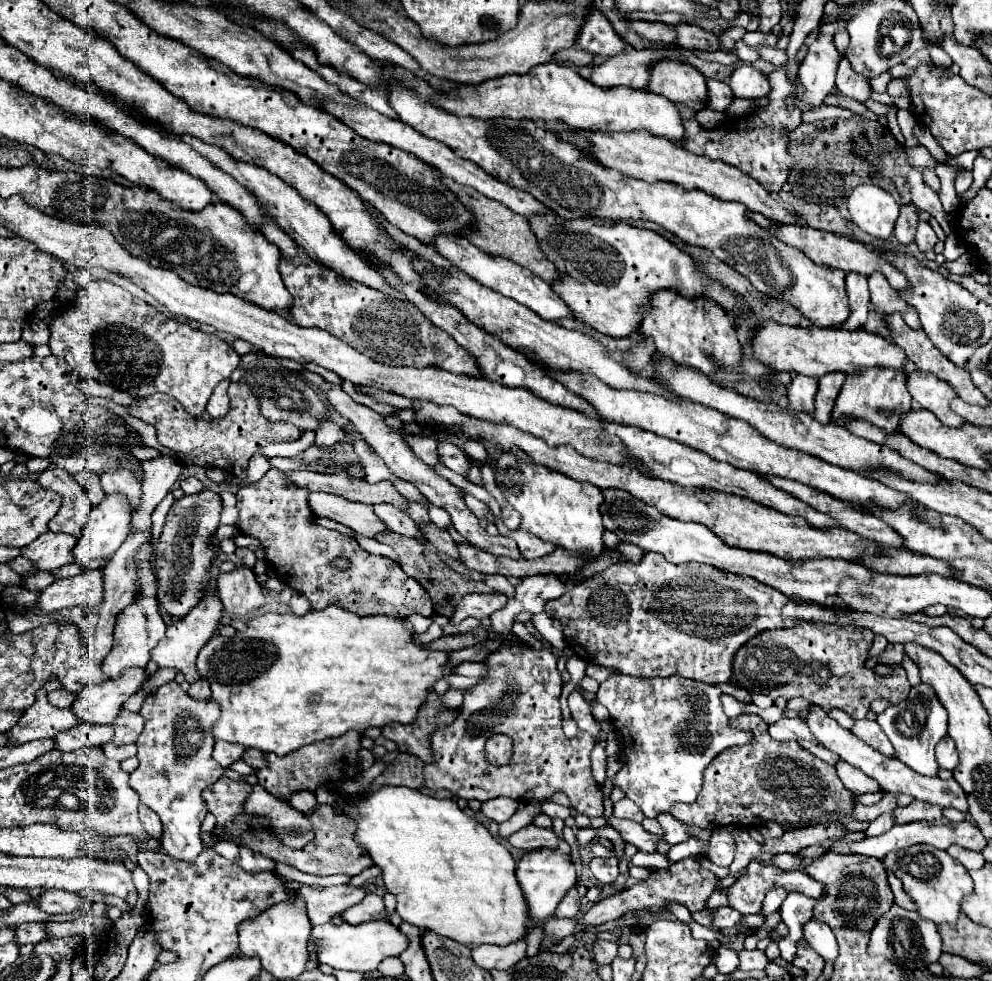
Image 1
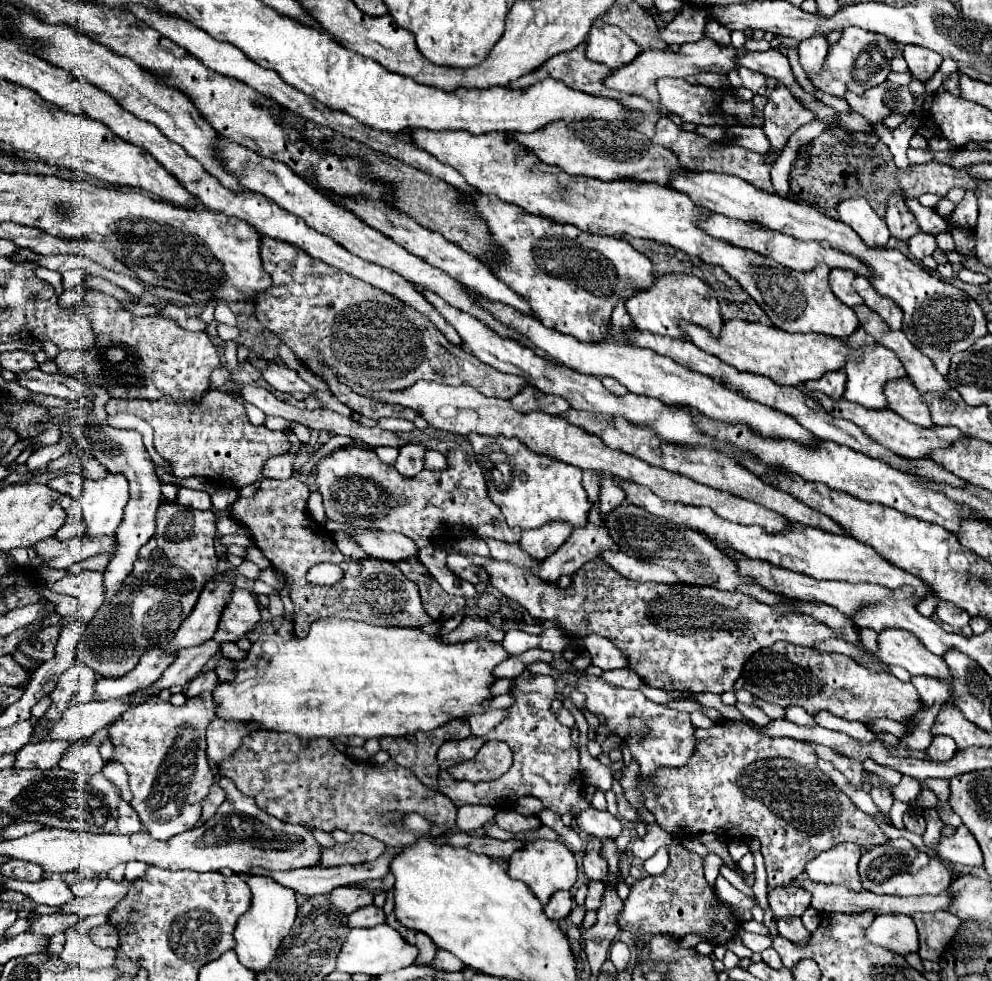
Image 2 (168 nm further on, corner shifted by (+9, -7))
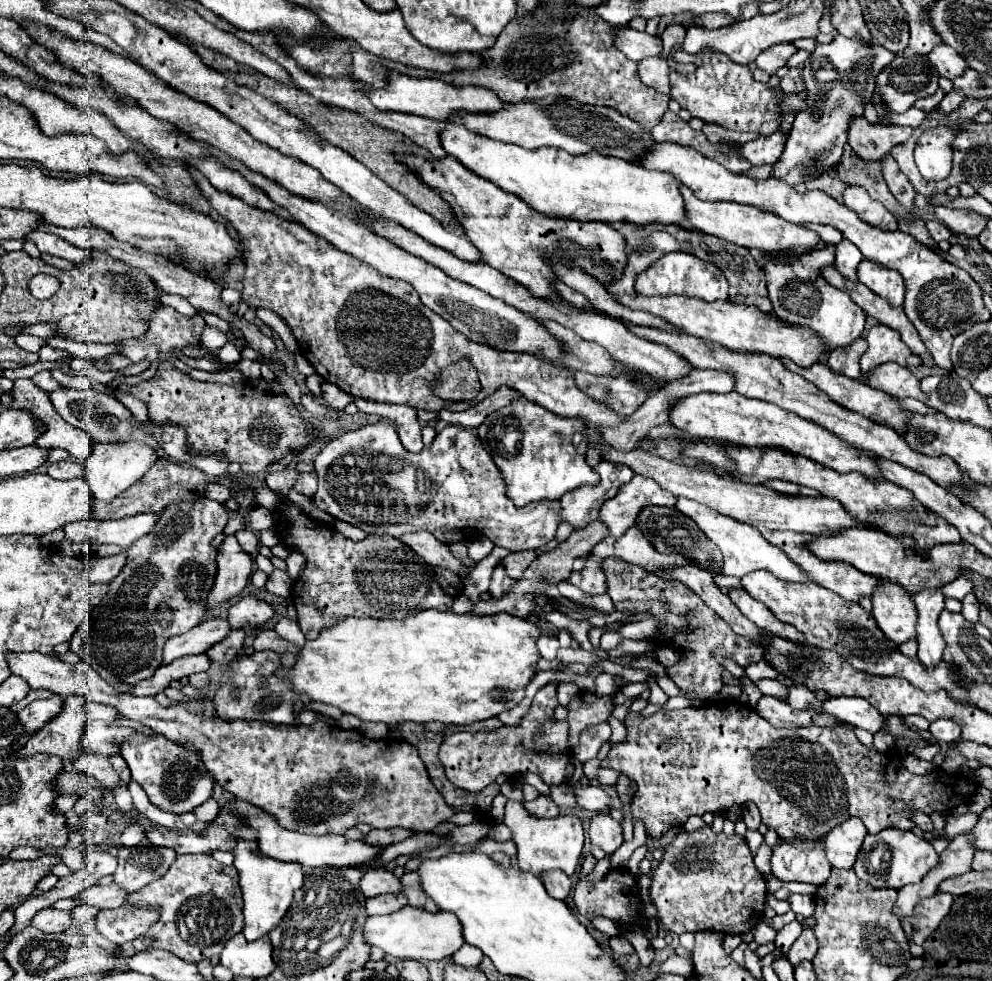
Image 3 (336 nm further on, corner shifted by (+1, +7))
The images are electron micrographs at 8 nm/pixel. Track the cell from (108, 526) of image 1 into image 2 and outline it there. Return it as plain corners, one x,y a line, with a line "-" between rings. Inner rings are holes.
108,475
106,479
100,479
98,483
86,479
84,481
84,497
80,503
82,503
84,519
86,519
86,535
88,537
114,537
118,525
122,523
124,507
128,503
126,479
122,479
122,475

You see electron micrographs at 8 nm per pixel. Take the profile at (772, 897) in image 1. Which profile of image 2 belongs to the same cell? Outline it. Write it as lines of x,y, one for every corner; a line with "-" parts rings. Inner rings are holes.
722,719
710,729
698,729
698,751
690,763
680,769
658,771
658,795
646,799
646,809
656,817
658,825
676,839
714,833
718,839
760,839
768,873
768,889
784,887
804,873
808,861
832,845
852,841
858,847
866,843
880,845
888,841
876,821
860,811
818,767
816,755
808,745
790,737
766,739
756,735
742,721

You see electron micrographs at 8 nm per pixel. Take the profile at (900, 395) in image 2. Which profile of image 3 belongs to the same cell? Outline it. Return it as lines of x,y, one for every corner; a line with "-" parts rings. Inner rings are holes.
898,363
876,365
864,377
866,377
864,379
866,385
880,389
880,391
896,397
896,399
914,397
914,399
926,401
926,395
920,391
920,381
906,367
902,367

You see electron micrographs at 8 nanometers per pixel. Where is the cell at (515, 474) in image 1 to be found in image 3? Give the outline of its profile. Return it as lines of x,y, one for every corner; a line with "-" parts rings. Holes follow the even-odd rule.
518,397
512,399
510,405
490,413
478,427
478,437
504,475
508,497
514,505
524,507
542,499
560,499
578,485
596,485
600,481
598,473
586,463
584,441
580,445
572,443
572,435
584,433
586,429
580,417
562,417

